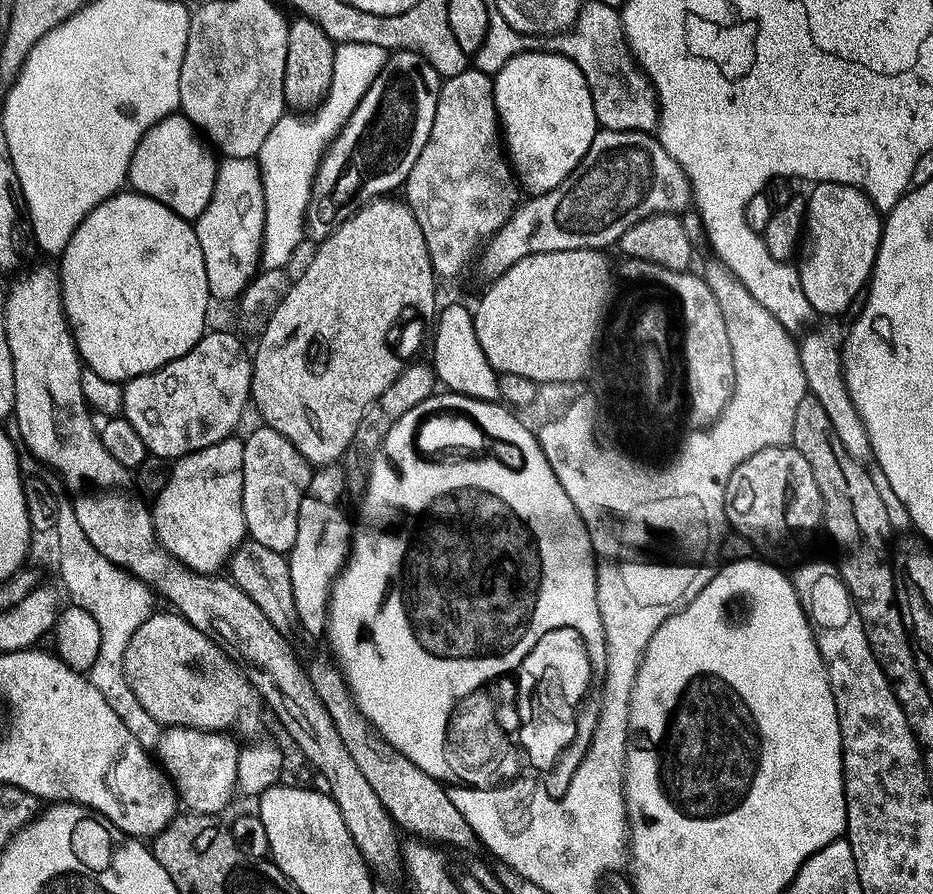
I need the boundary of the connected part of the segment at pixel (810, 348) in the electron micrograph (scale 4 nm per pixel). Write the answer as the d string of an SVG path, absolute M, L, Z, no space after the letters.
M809 331L803 341L799 341L800 361L802 370L806 374L808 391L822 406L826 409L826 414L830 414L830 422L834 422L834 431L838 433L838 438L842 441L842 446L846 446L846 454L850 458L864 462L872 455L872 446L866 426L854 406L854 402L848 393L848 387L844 381L844 362L842 352L839 347L836 348L820 332Z

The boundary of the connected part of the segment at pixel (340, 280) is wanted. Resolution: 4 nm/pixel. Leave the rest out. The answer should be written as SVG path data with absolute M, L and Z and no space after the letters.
M373 198L367 201L364 207L359 208L349 220L342 222L342 226L338 226L338 230L334 230L325 240L319 241L315 245L316 253L313 254L312 261L305 266L304 273L297 280L295 277L289 283L287 292L280 297L276 307L267 313L268 321L264 324L264 333L261 334L260 341L256 344L256 352L254 348L251 353L251 403L254 408L256 404L257 410L260 411L260 416L264 419L261 421L267 427L278 430L278 434L290 438L290 442L294 442L294 446L302 454L302 458L306 458L313 466L335 464L348 447L350 449L353 447L358 422L362 422L362 414L366 414L366 410L382 394L382 390L386 390L386 386L390 386L390 382L394 382L394 378L398 378L398 374L402 370L402 363L400 364L399 358L396 357L395 350L388 345L388 331L399 322L400 315L404 312L404 344L406 347L412 348L416 344L416 339L424 332L424 324L420 320L430 319L429 321L431 321L438 312L438 303L436 304L438 277L432 271L426 238L407 203L403 199L392 199L396 198Z

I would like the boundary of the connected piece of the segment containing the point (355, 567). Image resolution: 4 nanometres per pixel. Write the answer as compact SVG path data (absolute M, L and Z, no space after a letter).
M434 394L426 398L426 402L414 406L414 410L406 410L406 414L390 426L386 438L380 443L380 451L371 457L372 469L368 472L368 485L364 488L364 501L360 504L360 525L357 528L355 525L351 533L348 558L332 586L326 633L326 640L332 643L331 655L344 673L358 710L362 710L364 717L382 734L382 738L386 738L386 742L390 742L390 746L406 754L418 770L434 777L439 777L442 772L442 734L457 697L486 684L497 672L510 671L524 652L532 648L540 633L548 631L548 628L560 624L575 625L593 649L604 638L596 597L596 556L592 553L590 534L578 510L574 510L574 502L566 498L566 490L562 490L558 474L554 474L550 462L546 462L537 433L533 429L531 432L516 417L519 415L503 403L455 394L443 395Z

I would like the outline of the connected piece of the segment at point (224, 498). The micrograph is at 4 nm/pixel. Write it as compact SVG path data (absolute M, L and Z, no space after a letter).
M229 438L183 456L171 465L166 486L154 497L150 511L156 541L173 560L193 572L219 573L232 551L246 539L242 514L243 449L243 439Z

